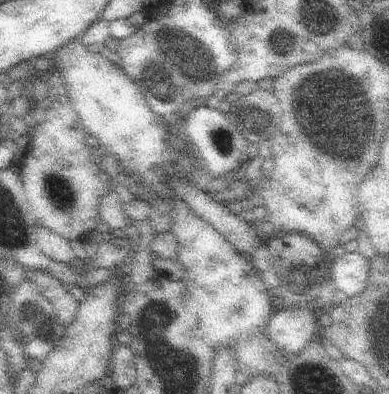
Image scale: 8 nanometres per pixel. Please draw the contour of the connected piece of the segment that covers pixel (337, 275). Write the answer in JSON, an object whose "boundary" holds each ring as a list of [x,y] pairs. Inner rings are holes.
{"boundary":[[[344,253],[332,259],[330,265],[330,281],[336,291],[344,293],[346,299],[358,297],[370,279],[370,259],[360,253]]]}

